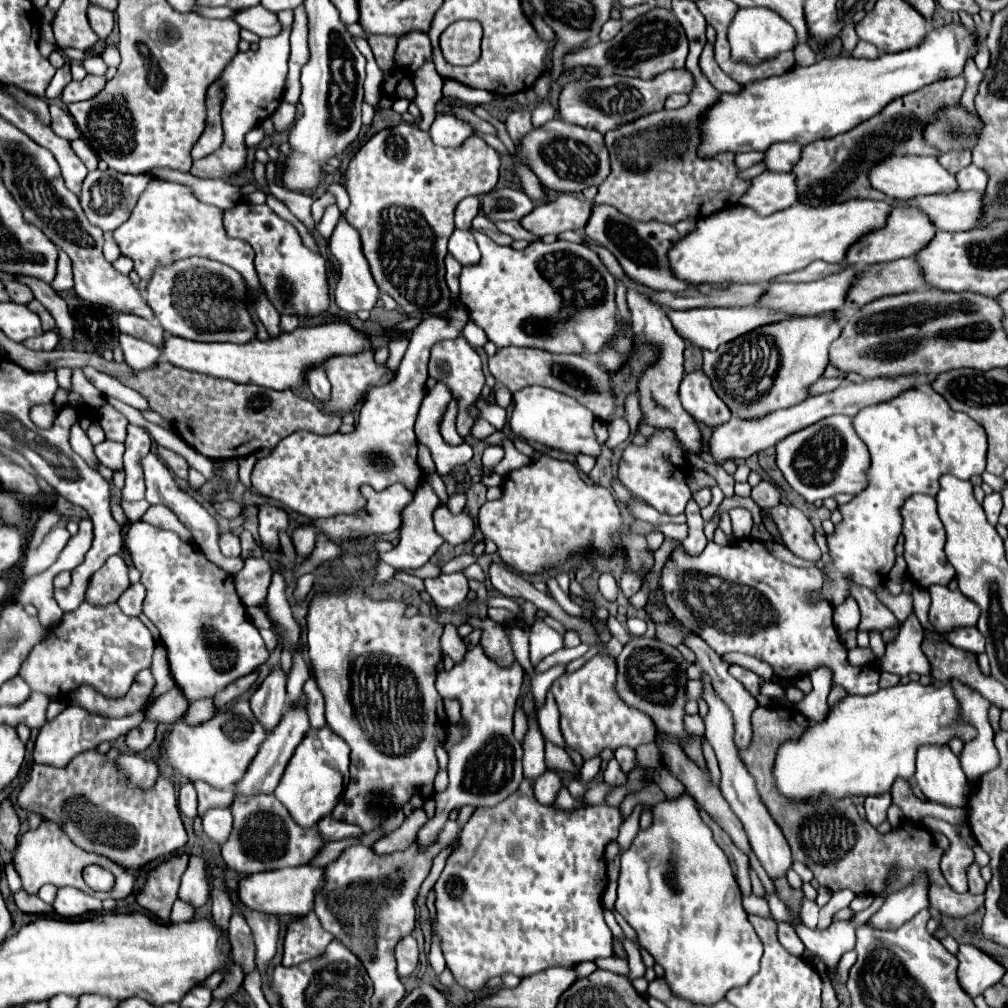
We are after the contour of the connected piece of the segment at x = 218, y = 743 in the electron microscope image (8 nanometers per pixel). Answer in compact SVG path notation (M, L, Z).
M238 700L200 726L188 726L182 718L178 718L172 732L168 734L168 748L164 758L190 782L204 780L214 788L228 790L242 780L266 736L268 734L252 714L248 700Z

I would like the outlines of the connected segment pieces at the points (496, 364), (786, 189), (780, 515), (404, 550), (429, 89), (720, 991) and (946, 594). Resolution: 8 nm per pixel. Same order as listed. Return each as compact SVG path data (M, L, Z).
M508 346L508 348L500 348L498 354L494 358L490 358L490 372L494 374L494 378L498 382L508 386L510 392L516 392L516 390L532 386L532 384L564 392L566 396L576 398L582 406L586 406L594 414L594 418L598 418L602 422L610 422L616 412L612 380L610 380L608 372L604 372L600 366L596 366L594 362L590 362L584 356L550 354L550 352L542 352L536 348Z
M764 172L752 180L750 190L740 198L742 206L754 208L762 216L790 208L798 202L796 174L792 172Z
M778 504L776 508L770 508L768 514L774 516L774 522L792 554L810 562L820 560L820 548L812 538L814 528L798 508Z
M422 482L416 488L416 496L414 496L412 504L404 510L402 532L400 532L398 546L394 550L390 550L390 552L380 554L380 560L388 562L394 568L420 568L420 566L424 566L430 560L430 556L444 544L444 540L436 534L434 524L432 524L432 512L434 512L434 508L438 504L440 504L440 500L438 500L436 492L432 490L432 486L428 482Z
M424 64L424 68L416 70L416 74L412 74L412 82L414 82L414 90L416 90L416 98L412 102L422 112L422 120L418 122L418 128L430 130L430 126L436 118L434 106L442 98L444 78L436 72L434 64Z
M680 796L680 800L672 800L672 804L656 804L652 814L652 826L640 830L632 846L620 856L622 870L616 910L636 930L640 946L664 968L664 978L672 992L684 1000L710 1006L722 1000L730 988L744 986L758 972L764 948L742 908L742 894L728 858L714 842L712 830L700 820L694 798Z
M946 586L928 588L932 596L930 604L930 622L938 632L948 632L960 626L976 626L980 610L958 590L948 590Z

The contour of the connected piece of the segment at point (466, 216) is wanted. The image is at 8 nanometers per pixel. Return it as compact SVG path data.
M474 196L464 198L464 200L456 206L456 212L454 212L454 226L456 226L458 230L470 230L470 224L472 224L474 216L478 214L478 210L480 210L478 198L474 198Z

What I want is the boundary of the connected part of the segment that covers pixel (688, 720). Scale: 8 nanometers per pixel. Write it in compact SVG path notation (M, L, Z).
M684 716L684 730L688 734L702 736L704 734L704 722L700 716Z

